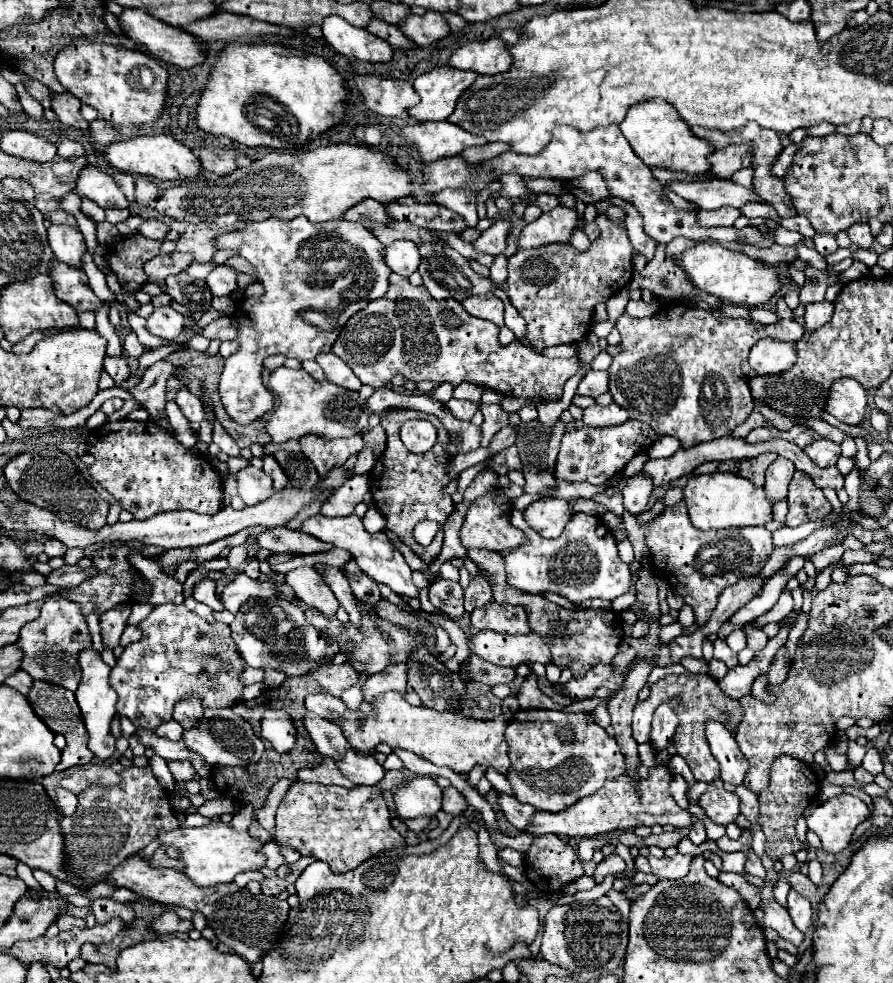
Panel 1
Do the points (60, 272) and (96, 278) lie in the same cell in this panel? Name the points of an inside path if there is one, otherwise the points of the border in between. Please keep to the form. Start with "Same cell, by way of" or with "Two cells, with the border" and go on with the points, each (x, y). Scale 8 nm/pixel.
Two cells, with the border (82, 267), (88, 277), (88, 284), (91, 289), (103, 302)

